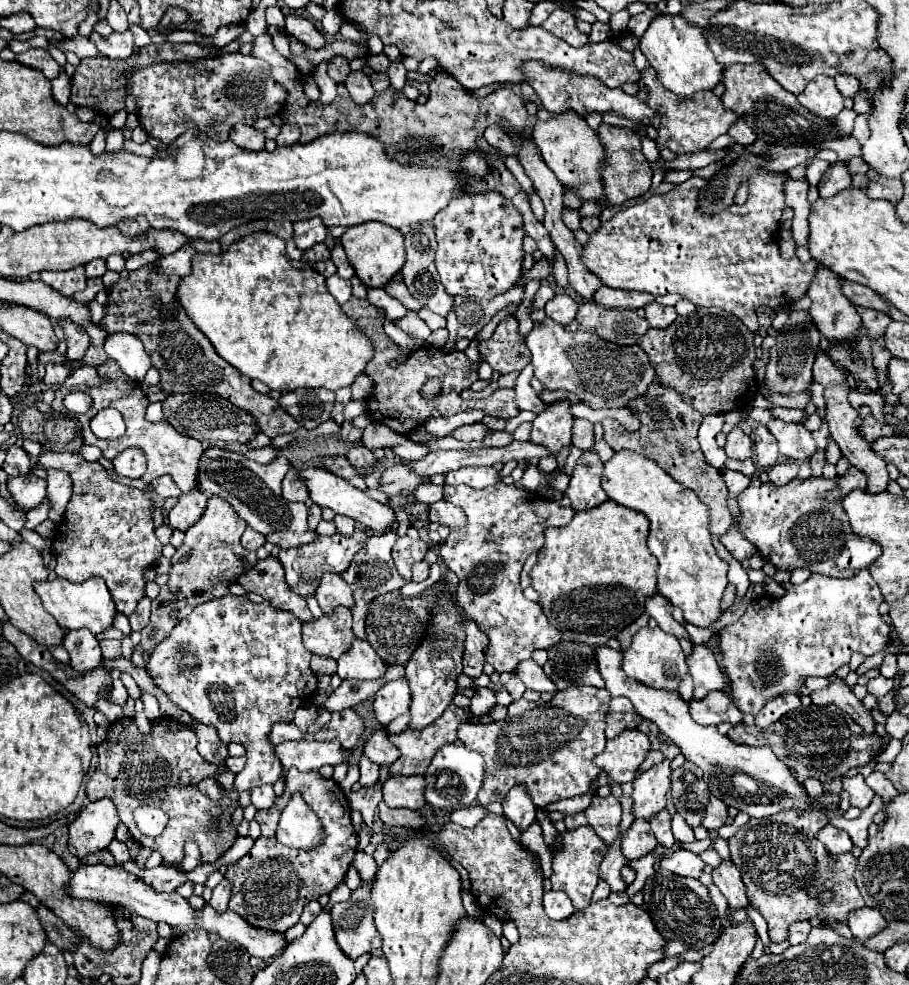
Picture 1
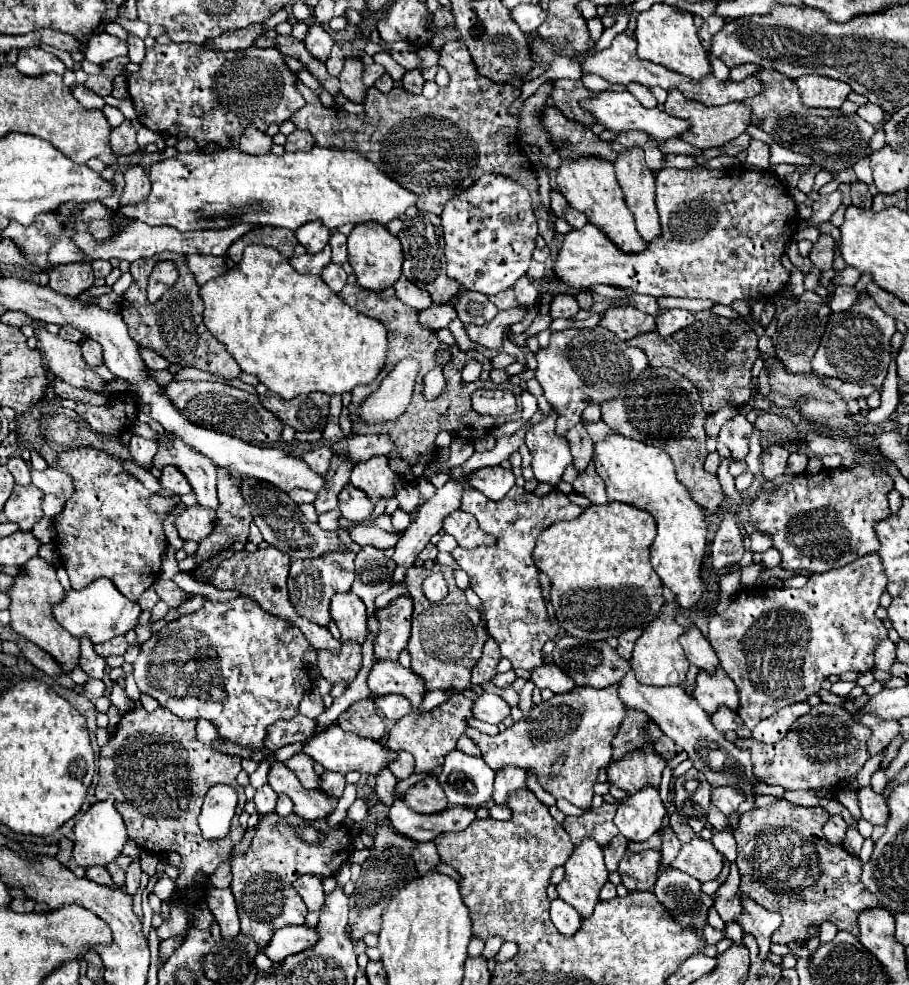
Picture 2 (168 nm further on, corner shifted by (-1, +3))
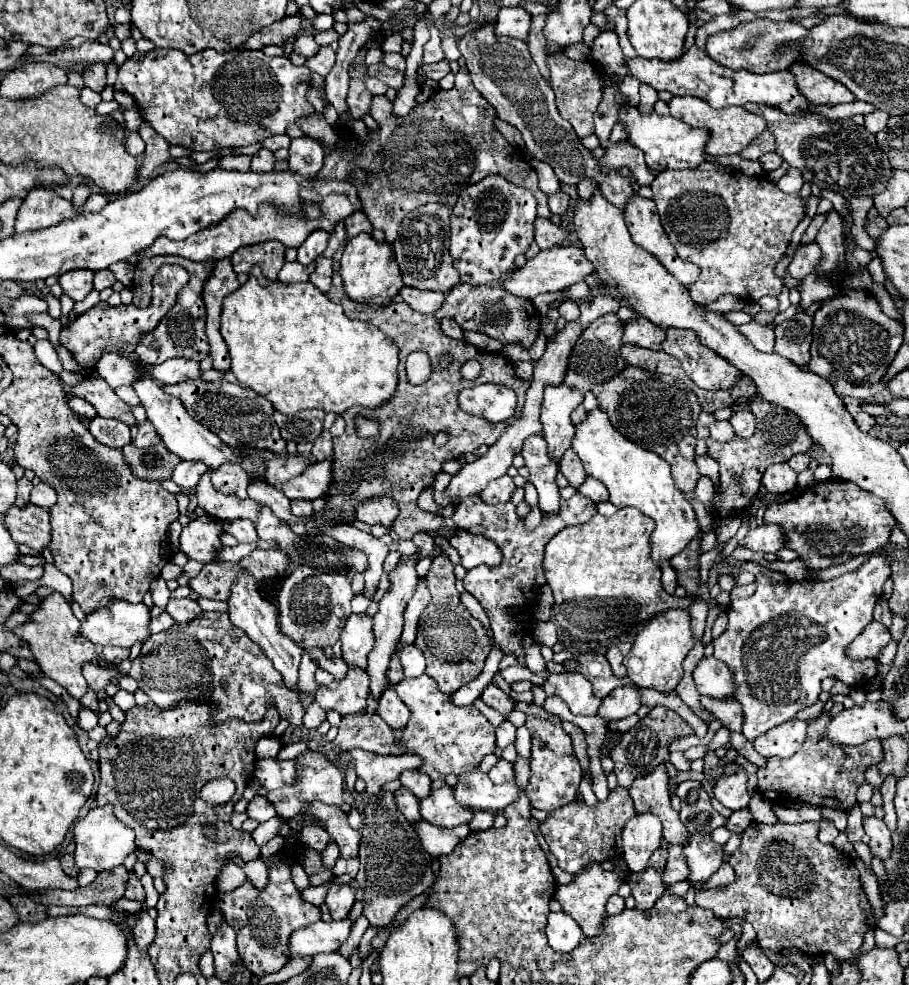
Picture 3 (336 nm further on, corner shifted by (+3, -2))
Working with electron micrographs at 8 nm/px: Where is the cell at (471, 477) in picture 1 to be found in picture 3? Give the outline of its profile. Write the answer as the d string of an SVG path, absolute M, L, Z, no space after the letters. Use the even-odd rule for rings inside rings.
M505 474L505 476L493 480L479 496L481 496L481 500L485 504L501 504L501 502L509 502L511 500L513 490L515 490L513 478Z

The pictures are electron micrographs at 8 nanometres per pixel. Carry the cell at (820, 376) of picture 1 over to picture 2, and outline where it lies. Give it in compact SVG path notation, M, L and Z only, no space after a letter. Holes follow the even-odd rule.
M823 379L823 381L825 381L825 385L833 387L837 393L843 395L843 399L847 401L851 413L859 413L861 411L859 403L857 403L859 397L867 397L871 391L875 391L873 387L861 387L861 385L855 385L855 383L841 381L841 379Z

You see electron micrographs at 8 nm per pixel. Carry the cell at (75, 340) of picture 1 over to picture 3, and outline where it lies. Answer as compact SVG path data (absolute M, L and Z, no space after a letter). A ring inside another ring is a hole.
M103 352L93 366L93 374L103 378L113 388L123 384L127 386L133 384L133 372L137 372L133 364L137 364L137 360L127 360L115 352Z

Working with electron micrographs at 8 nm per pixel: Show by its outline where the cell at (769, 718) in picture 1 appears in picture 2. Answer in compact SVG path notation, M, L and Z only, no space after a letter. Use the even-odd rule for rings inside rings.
M795 703L789 707L783 707L769 719L763 719L755 729L753 729L753 739L761 743L777 743L781 741L789 731L795 719L805 715L809 711L809 703Z

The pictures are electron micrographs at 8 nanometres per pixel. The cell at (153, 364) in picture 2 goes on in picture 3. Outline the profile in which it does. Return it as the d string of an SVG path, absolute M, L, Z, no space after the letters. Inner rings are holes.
M169 358L161 364L155 364L149 368L151 376L161 384L179 384L189 378L199 378L199 362L185 360L185 358Z

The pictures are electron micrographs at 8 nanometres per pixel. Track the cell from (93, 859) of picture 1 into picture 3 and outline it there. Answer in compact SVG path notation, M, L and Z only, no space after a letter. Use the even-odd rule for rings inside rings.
M129 872L125 898L127 898L127 900L145 900L145 890L143 890L143 886L141 886L139 878L137 878L133 872Z

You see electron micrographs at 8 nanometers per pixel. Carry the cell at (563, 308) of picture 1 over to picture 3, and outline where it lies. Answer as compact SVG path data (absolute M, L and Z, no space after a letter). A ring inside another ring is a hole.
M563 300L561 304L559 304L559 314L561 314L561 318L565 318L567 322L571 322L571 320L577 320L579 318L579 308L577 308L577 304L573 302L573 300Z

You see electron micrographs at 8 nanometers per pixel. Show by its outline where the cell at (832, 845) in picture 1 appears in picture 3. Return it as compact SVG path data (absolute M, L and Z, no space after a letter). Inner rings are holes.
M821 820L821 822L819 822L819 840L821 840L821 842L833 844L837 836L839 836L839 830L833 826L831 820Z

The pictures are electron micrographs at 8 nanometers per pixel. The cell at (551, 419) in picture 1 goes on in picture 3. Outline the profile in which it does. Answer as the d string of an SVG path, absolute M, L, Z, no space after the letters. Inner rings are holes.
M529 436L521 448L525 466L529 470L529 480L539 492L539 508L543 514L553 514L559 508L559 488L555 476L559 472L559 462L547 456L547 444L543 436Z

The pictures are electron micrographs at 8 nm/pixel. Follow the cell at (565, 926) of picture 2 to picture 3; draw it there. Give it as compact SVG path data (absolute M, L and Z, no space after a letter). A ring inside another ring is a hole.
M563 910L551 912L547 922L547 940L555 952L571 952L583 940L583 932L579 924L571 920Z

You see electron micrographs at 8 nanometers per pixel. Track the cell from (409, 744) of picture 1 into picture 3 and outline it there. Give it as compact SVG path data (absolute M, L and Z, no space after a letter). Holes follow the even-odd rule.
M427 674L417 678L403 678L397 684L387 682L387 688L395 690L411 710L399 744L405 746L409 754L417 754L423 758L419 772L427 774L431 780L443 778L445 774L469 772L479 766L485 754L495 752L497 746L493 726L487 722L487 718L473 704L453 706L449 696L439 692L437 684Z

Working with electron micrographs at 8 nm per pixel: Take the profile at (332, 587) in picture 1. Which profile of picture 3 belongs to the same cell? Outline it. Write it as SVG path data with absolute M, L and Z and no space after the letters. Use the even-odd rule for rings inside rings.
M363 612L363 614L351 614L349 620L345 620L345 626L341 630L341 652L343 660L349 666L359 666L367 668L365 660L367 654L373 648L373 618Z

